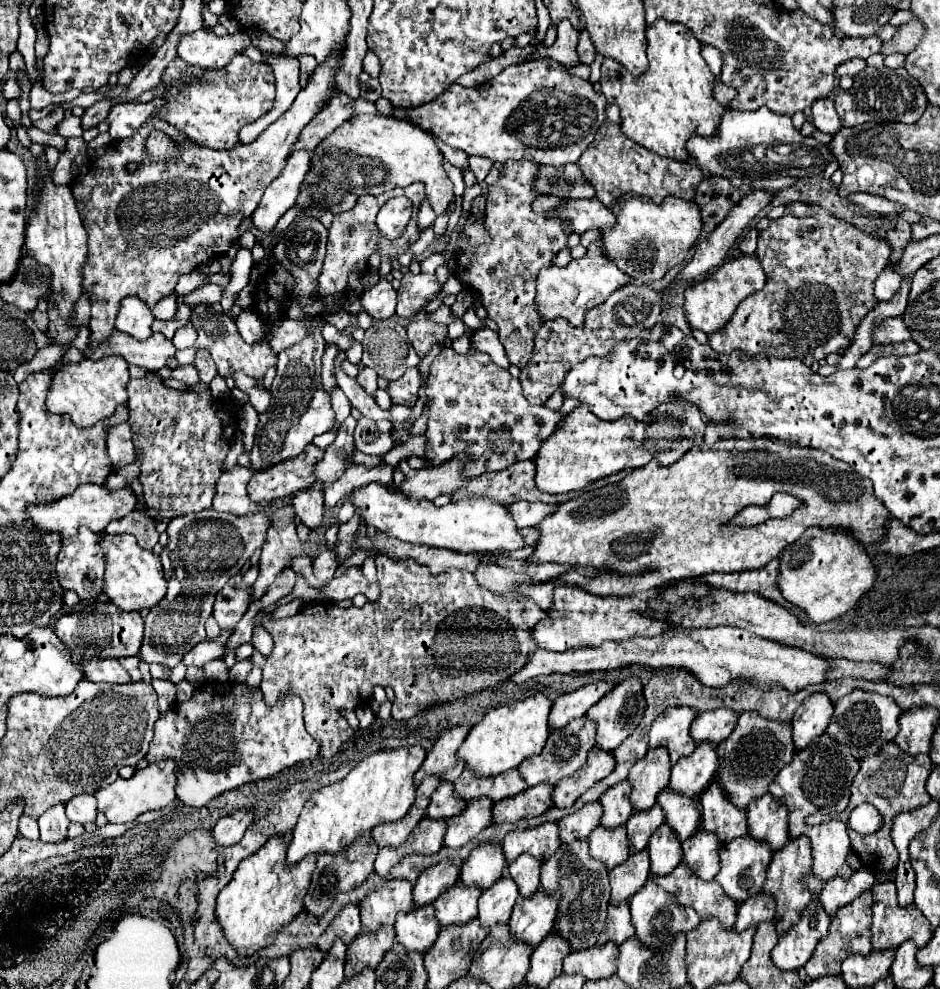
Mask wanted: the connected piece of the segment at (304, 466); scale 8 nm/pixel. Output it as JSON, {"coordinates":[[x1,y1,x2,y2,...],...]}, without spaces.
{"coordinates":[[314,443,294,457,292,461,280,461,280,465,272,465,268,469,260,469,252,473,248,483,248,497,254,503,268,503,298,489,308,489,314,483,314,463,320,461,324,451]]}

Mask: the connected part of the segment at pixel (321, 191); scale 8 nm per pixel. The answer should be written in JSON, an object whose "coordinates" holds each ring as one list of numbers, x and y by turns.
{"coordinates":[[358,115,358,117,352,117,350,121,346,121,336,131,332,131,316,147,316,157,312,161,312,169,306,175,304,187,302,187,296,203,306,205,306,207,330,209,332,205,342,201,342,197,346,193,354,193,358,197,360,195,380,195,384,191,392,191,396,187,406,187,406,185,412,185,414,181,420,181,426,187,426,199,430,201,432,209,438,215,442,215,446,205,454,199,454,185,448,179,448,173,442,163,444,163,444,155,430,131,416,127,414,123,410,123,406,119,384,117,384,115]]}

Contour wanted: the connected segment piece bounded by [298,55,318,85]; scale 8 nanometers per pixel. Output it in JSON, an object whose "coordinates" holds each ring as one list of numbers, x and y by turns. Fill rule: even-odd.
{"coordinates":[[300,55,300,83,304,85,308,81,308,77,312,75,312,71,316,69,316,59,312,59,310,55]]}

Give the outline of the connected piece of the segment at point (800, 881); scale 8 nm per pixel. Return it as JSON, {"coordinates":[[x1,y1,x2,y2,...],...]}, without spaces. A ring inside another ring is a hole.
{"coordinates":[[808,837,788,841,772,857,772,863,768,867,768,877,766,877,766,883,764,883,762,891,764,891,764,895,772,895,776,899,774,925,776,925,776,931,778,931,780,937,784,937,784,933,788,933,788,929,792,925,796,925,796,921,800,921,800,913,814,899,814,893,804,883,804,879,810,875,810,871,812,871,812,849,810,849]]}

